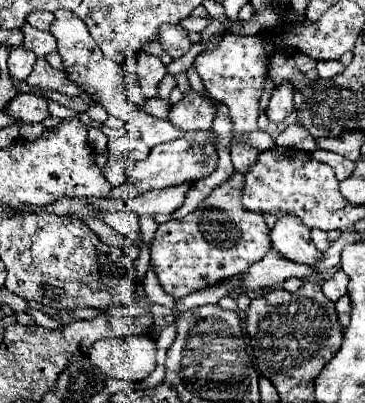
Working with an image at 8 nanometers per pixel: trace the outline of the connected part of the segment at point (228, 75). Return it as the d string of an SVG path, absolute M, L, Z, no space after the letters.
M227 32L213 52L203 52L195 58L193 68L203 78L203 84L211 98L217 102L227 104L229 116L233 122L233 142L231 142L231 160L237 172L249 172L253 160L257 160L259 150L251 144L243 144L239 138L241 134L249 134L257 130L257 116L259 116L259 98L263 92L263 82L267 74L267 58L273 50L265 50L261 38L257 36L237 36Z

